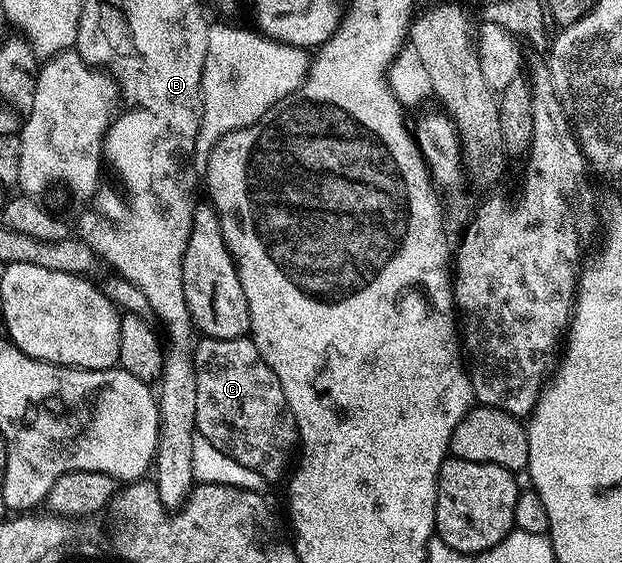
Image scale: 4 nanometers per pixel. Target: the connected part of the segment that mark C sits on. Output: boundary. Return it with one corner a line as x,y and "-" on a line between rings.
198,338
192,348
193,368
195,369
195,431
202,435
215,448
222,450
227,457
234,458
247,469
255,469
266,481
286,478
290,470
289,458
294,458
299,447
297,422
293,419
291,409
287,405
287,397
283,397
283,385
279,385
279,377
263,361
259,349
252,338
243,339
210,339

